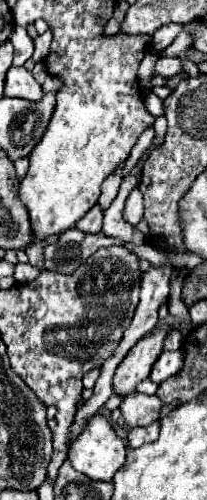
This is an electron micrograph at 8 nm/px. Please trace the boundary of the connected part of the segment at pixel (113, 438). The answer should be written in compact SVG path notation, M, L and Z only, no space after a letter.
M95 415L95 417L91 417L91 421L87 423L85 431L83 431L83 433L77 437L77 441L71 445L69 461L71 461L71 465L73 465L79 473L87 475L89 479L111 483L111 481L113 481L113 475L115 475L115 473L123 467L123 463L125 463L125 453L127 453L125 441L117 437L113 425L111 425L105 417Z

